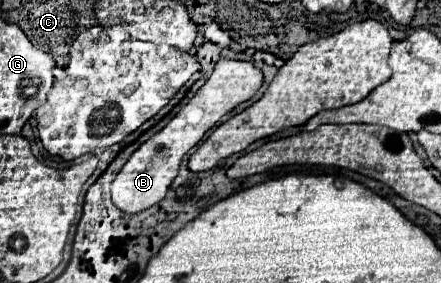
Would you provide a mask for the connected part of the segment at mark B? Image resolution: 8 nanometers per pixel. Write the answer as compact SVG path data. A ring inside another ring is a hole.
M219 59L215 63L211 77L195 93L195 97L159 133L147 139L117 173L115 181L111 183L113 205L125 213L139 213L143 209L157 205L165 197L173 179L177 177L185 153L191 147L195 147L203 139L203 135L221 121L223 115L227 115L239 103L249 101L259 91L261 85L263 85L263 73L253 63Z

